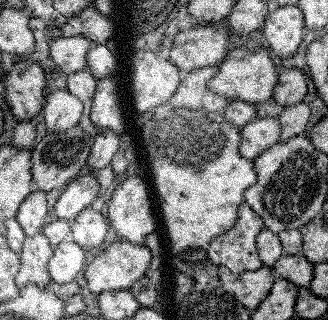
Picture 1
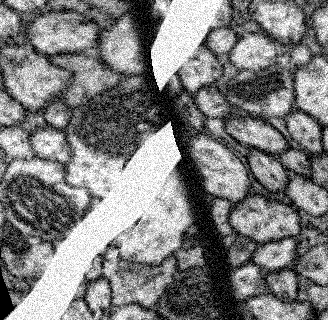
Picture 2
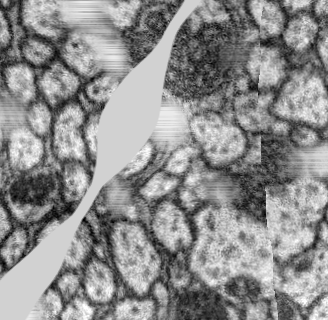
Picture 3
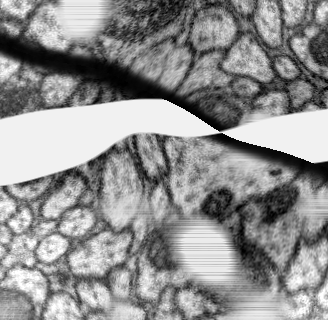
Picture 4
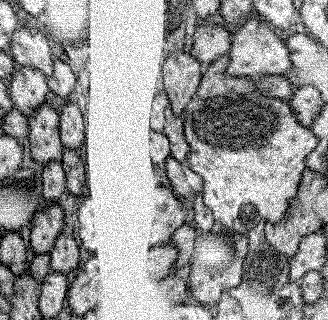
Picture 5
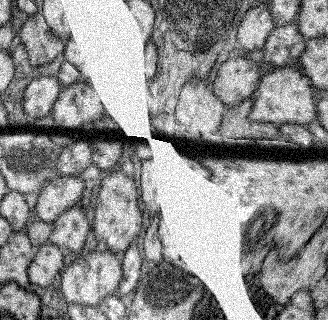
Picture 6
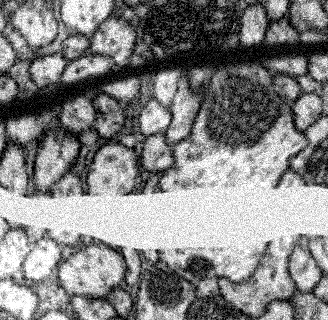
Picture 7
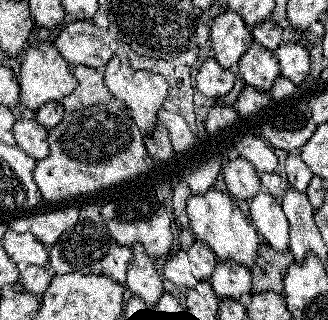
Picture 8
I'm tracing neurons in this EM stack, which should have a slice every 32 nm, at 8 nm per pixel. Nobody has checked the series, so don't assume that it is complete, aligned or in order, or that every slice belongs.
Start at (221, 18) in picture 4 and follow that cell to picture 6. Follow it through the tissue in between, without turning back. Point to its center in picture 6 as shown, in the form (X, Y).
(235, 80)

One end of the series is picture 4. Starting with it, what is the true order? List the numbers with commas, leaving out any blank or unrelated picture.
4, 8, 3, 1, 2, 5, 7, 6

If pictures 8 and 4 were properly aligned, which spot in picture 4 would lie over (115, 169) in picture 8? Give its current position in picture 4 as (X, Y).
(208, 146)

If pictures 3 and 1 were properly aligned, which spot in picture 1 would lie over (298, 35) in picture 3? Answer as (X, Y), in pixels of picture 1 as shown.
(245, 16)

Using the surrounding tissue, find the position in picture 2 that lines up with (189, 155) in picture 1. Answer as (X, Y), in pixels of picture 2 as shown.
(121, 139)

